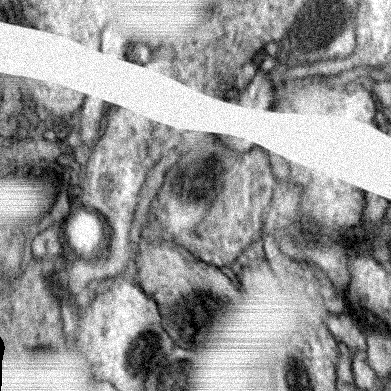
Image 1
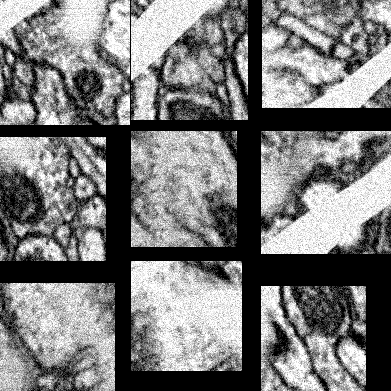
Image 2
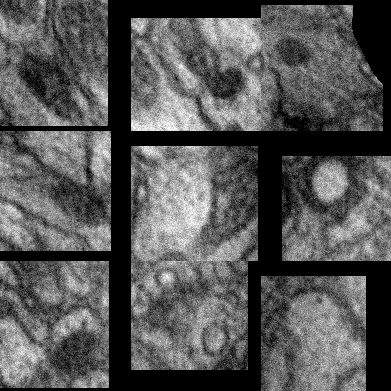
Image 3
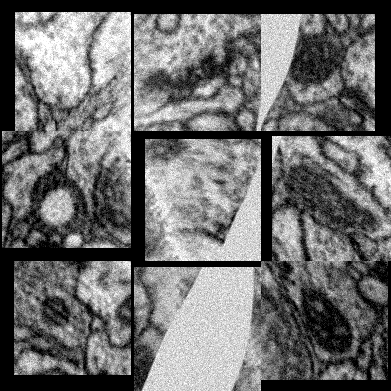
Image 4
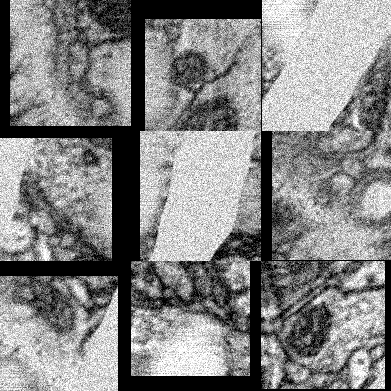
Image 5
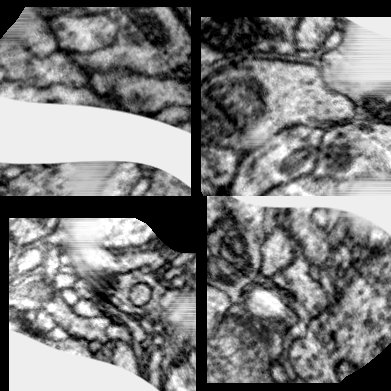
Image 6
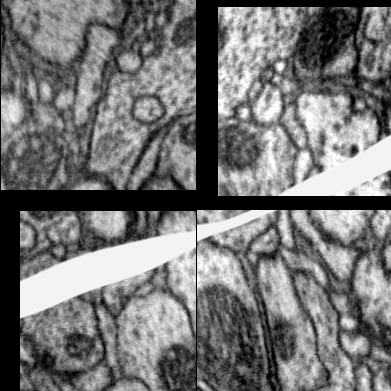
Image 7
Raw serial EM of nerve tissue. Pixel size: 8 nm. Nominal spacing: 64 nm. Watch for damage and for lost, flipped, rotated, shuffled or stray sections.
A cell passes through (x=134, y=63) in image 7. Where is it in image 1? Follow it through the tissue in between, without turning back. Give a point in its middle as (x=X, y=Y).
(x=142, y=52)

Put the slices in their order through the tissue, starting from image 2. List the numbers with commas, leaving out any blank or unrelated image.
2, 6, 3, 4, 5, 1, 7

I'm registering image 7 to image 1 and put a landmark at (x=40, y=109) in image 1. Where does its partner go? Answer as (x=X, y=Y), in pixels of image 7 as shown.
(x=30, y=42)

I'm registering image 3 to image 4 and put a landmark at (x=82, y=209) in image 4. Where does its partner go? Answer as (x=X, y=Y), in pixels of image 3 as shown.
(x=302, y=182)

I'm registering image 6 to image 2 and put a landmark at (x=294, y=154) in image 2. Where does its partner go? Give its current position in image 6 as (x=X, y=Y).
(x=317, y=308)

